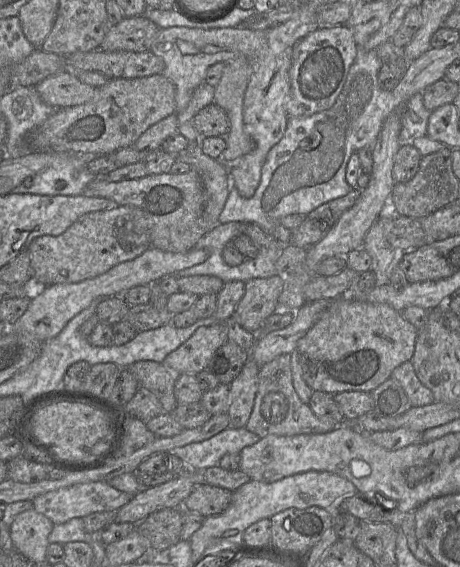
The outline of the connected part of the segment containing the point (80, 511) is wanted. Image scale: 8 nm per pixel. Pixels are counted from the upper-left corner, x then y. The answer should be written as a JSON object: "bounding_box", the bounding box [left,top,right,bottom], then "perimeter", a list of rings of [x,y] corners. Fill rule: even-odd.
{"bounding_box":[33,481,134,525],"perimeter":[[[106,481],[75,484],[48,492],[33,499],[33,509],[49,518],[54,525],[72,518],[83,518],[95,512],[117,511],[127,504],[134,495],[113,488]]]}

